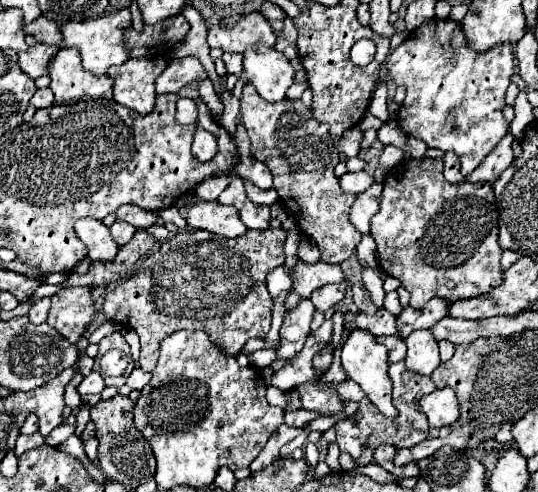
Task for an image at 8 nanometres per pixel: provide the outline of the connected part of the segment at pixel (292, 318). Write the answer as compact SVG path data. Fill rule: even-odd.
M302 299L294 311L290 311L284 317L284 323L280 327L280 347L278 357L294 357L298 351L302 351L304 341L310 333L310 323L316 309L312 307L310 299Z

